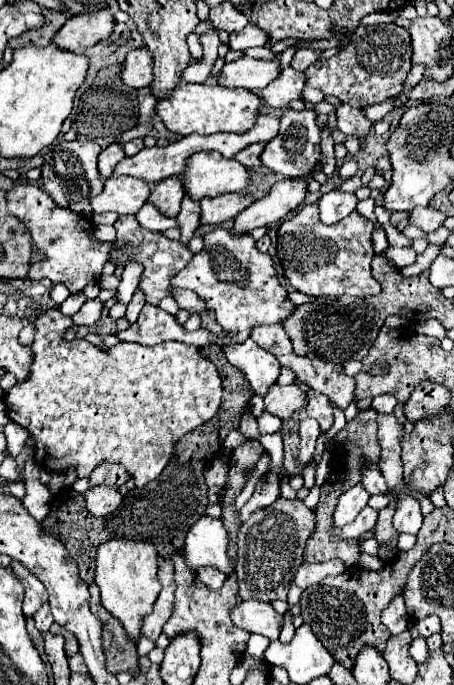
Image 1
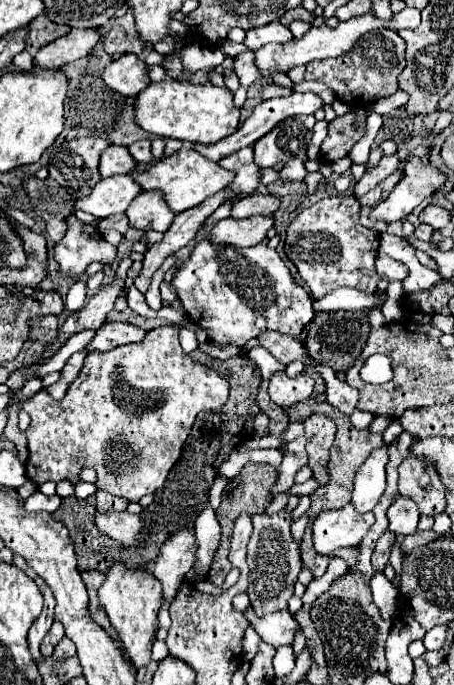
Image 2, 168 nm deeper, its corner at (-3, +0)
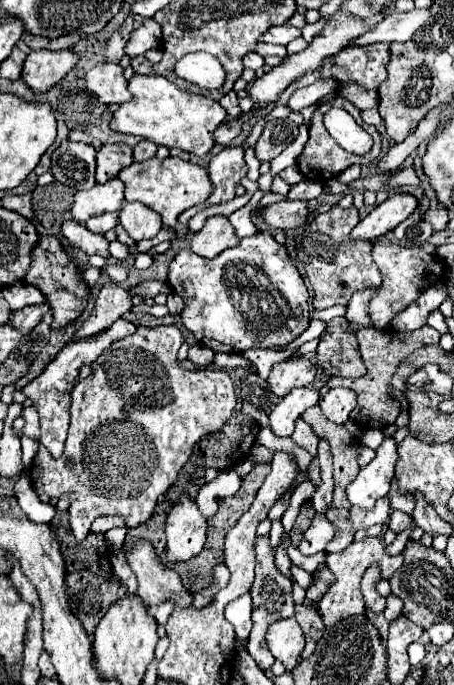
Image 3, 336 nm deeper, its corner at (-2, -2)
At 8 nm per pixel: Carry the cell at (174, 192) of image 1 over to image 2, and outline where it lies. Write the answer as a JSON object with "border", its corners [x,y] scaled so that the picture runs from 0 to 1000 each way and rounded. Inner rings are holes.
{"border":[[[315,279],[306,282],[289,302],[275,308],[284,328],[311,337],[368,337],[381,326],[385,314],[368,308],[368,296],[359,293],[359,285],[350,279]]]}

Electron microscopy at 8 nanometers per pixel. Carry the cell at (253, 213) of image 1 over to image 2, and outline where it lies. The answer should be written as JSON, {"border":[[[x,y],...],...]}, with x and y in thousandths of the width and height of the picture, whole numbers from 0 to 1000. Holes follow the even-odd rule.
{"border":[[[504,317],[469,328],[460,352],[474,358],[553,361],[579,352],[597,331],[601,331],[601,317],[548,317],[535,323]]]}

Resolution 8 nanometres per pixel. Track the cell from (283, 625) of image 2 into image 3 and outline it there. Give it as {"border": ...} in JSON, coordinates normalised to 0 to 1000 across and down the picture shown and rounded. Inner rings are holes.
{"border":[[[648,901],[604,907],[586,924],[595,953],[626,968],[630,977],[648,977],[670,947],[670,924]]]}

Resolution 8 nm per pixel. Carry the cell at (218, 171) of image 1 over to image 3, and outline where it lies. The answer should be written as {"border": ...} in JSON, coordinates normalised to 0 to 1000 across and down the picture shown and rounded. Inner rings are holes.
{"border":[[[335,229],[313,238],[295,235],[286,244],[269,247],[260,258],[278,267],[278,293],[308,293],[326,299],[330,305],[352,311],[357,326],[366,331],[383,331],[399,343],[410,343],[416,334],[392,326],[392,314],[427,299],[441,299],[471,279],[471,270],[454,247],[423,235],[405,235],[396,229],[366,229],[366,232]]]}

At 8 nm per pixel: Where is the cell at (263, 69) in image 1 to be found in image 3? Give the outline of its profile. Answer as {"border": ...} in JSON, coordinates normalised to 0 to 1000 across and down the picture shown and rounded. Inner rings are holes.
{"border":[[[855,10],[841,19],[841,31],[806,45],[797,54],[784,54],[775,60],[775,66],[815,66],[815,63],[833,63],[833,60],[899,60],[907,57],[907,51],[921,45],[921,39],[947,25],[943,13],[907,13],[899,19],[877,16],[872,10]]]}

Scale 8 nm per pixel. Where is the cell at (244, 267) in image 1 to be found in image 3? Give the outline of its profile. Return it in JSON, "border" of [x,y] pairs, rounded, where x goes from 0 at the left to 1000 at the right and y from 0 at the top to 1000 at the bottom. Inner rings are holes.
{"border":[[[573,337],[555,346],[529,352],[524,361],[498,364],[471,378],[441,375],[419,364],[401,364],[374,384],[370,416],[379,425],[401,431],[405,454],[396,457],[401,472],[414,483],[427,486],[441,504],[454,504],[489,515],[533,515],[542,509],[604,509],[626,507],[674,483],[678,466],[678,422],[639,381],[630,361],[604,352],[595,337]]]}

